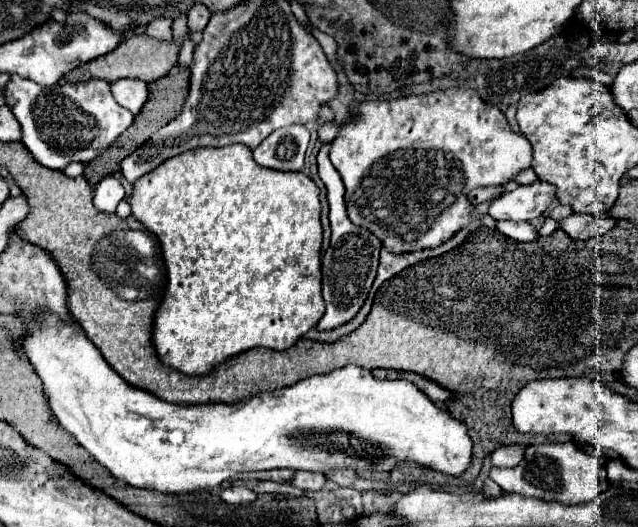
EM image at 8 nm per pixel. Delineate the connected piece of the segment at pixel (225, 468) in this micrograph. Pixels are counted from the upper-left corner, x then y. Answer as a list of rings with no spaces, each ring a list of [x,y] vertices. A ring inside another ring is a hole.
[[[46,316],[44,322],[34,322],[28,318],[22,318],[28,326],[28,334],[26,340],[22,344],[30,364],[34,366],[34,370],[38,372],[38,376],[44,382],[44,390],[48,394],[52,412],[56,414],[60,426],[70,432],[78,444],[82,444],[104,468],[110,470],[110,474],[114,474],[118,480],[128,482],[130,486],[136,488],[148,488],[148,490],[158,490],[158,492],[168,492],[168,494],[178,494],[178,492],[200,492],[200,490],[212,490],[218,488],[222,482],[226,482],[228,478],[242,474],[242,472],[254,472],[254,470],[274,470],[274,468],[290,468],[290,470],[306,470],[306,472],[326,472],[326,470],[334,470],[334,468],[354,468],[354,470],[362,470],[362,468],[372,468],[372,470],[392,470],[394,466],[398,466],[402,460],[408,462],[416,462],[420,466],[426,468],[434,468],[440,470],[444,474],[452,474],[452,476],[460,476],[466,466],[470,466],[472,460],[472,440],[468,436],[468,430],[462,422],[454,420],[448,412],[440,410],[438,406],[434,406],[412,382],[408,380],[376,380],[370,370],[358,368],[358,366],[346,366],[346,368],[338,368],[334,372],[328,374],[316,374],[310,378],[300,380],[294,386],[286,386],[280,388],[278,392],[262,392],[258,396],[252,396],[250,400],[242,400],[236,404],[190,404],[190,406],[178,406],[166,400],[160,400],[158,396],[136,388],[132,384],[128,384],[122,376],[118,376],[118,372],[114,372],[106,360],[102,358],[102,354],[98,352],[98,348],[86,338],[86,334],[82,332],[82,328],[78,326],[78,322],[66,326],[62,324],[56,316]],[[174,432],[178,432],[178,442],[172,442]]]

